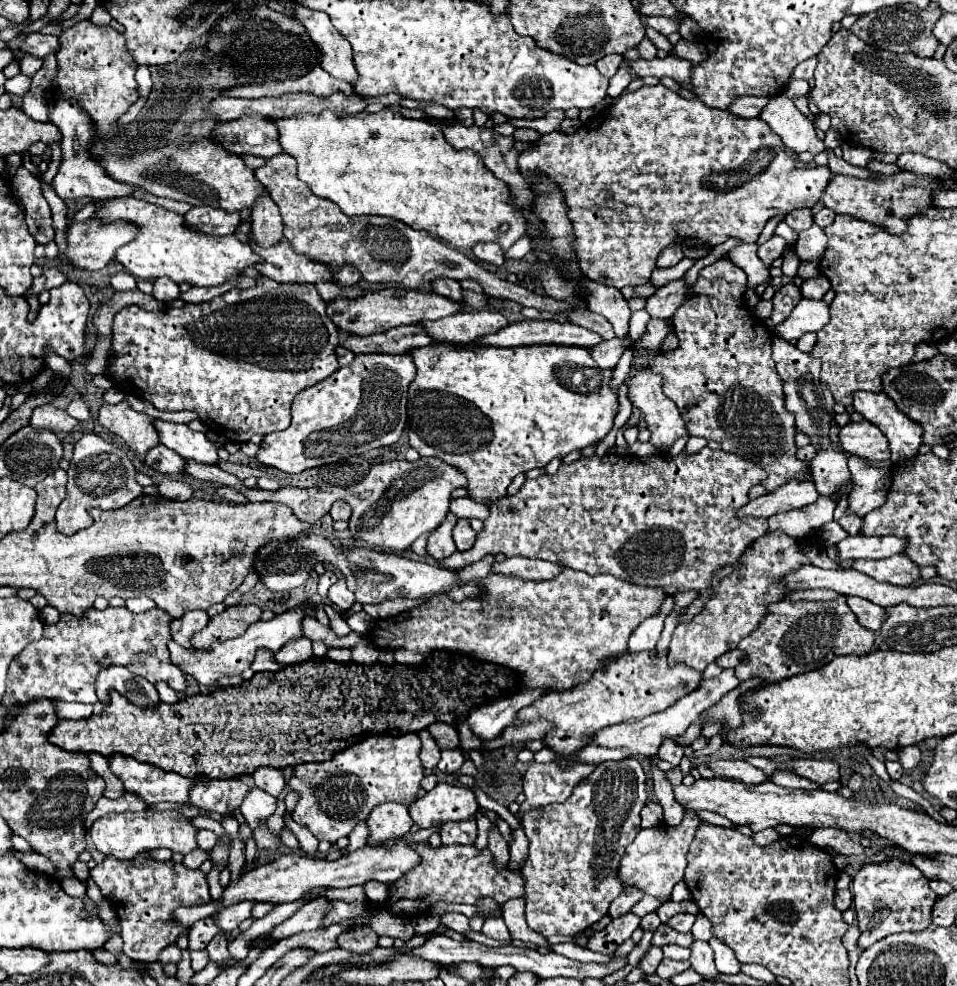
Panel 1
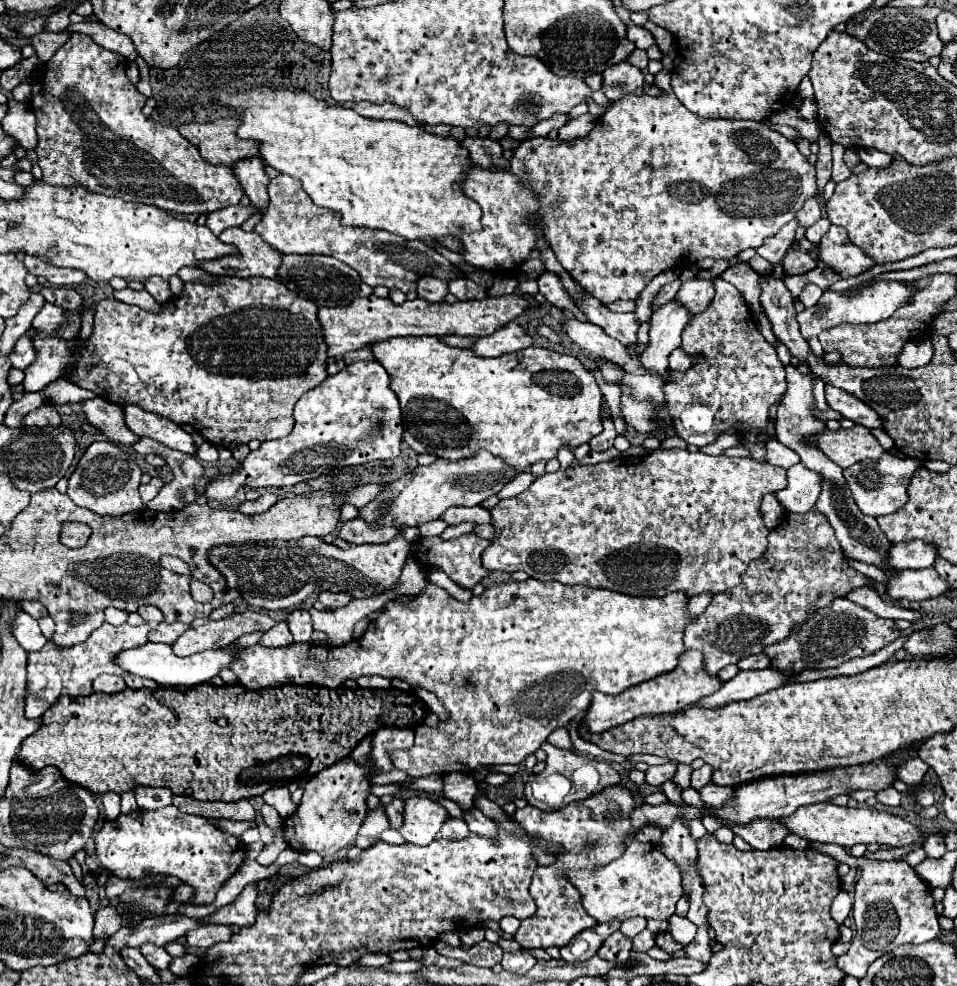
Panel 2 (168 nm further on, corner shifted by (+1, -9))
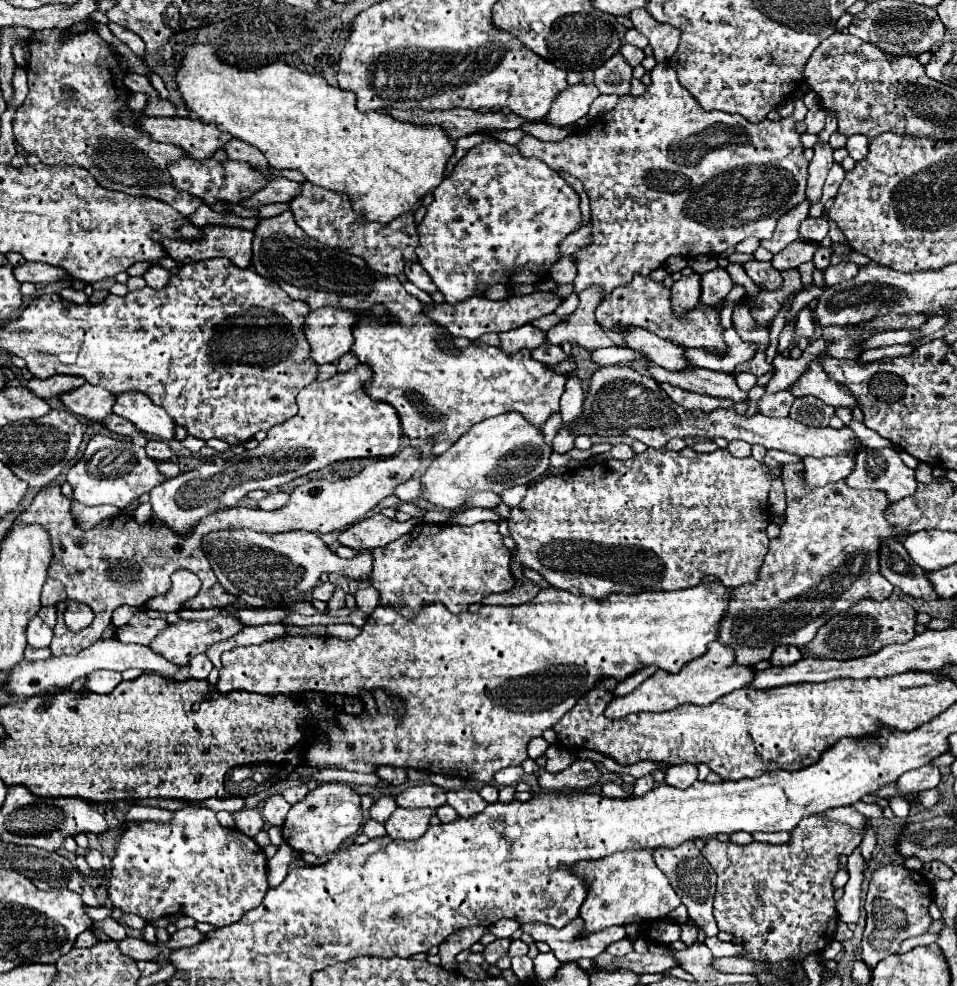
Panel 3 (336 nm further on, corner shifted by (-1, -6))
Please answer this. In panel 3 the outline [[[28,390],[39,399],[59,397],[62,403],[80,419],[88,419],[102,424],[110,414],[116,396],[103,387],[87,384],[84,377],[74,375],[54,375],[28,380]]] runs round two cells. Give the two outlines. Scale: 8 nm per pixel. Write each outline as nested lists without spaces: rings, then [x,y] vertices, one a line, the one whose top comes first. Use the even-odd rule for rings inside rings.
[[[54,375],[44,379],[32,377],[32,379],[28,380],[27,388],[32,395],[47,400],[50,397],[59,397],[59,395],[78,389],[84,384],[87,384],[84,377]]]
[[[84,384],[78,389],[59,395],[59,399],[80,419],[92,420],[99,424],[113,414],[113,406],[116,403],[115,395],[92,384]]]

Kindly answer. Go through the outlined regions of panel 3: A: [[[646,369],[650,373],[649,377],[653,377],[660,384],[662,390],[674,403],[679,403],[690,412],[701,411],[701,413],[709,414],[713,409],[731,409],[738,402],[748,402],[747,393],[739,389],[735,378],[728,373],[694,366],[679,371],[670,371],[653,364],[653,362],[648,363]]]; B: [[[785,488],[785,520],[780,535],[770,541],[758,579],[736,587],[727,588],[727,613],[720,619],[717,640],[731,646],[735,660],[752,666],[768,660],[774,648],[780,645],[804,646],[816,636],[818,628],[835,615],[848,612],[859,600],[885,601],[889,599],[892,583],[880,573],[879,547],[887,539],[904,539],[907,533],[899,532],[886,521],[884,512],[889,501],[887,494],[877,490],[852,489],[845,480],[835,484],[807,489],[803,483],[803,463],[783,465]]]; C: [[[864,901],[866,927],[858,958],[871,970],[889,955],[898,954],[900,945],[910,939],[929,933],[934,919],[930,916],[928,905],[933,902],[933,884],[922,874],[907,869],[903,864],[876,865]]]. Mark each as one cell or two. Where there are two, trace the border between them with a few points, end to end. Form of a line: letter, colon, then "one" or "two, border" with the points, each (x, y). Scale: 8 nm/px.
A: two, border (660, 384), (667, 381), (695, 392), (731, 399), (735, 403)
B: one
C: one

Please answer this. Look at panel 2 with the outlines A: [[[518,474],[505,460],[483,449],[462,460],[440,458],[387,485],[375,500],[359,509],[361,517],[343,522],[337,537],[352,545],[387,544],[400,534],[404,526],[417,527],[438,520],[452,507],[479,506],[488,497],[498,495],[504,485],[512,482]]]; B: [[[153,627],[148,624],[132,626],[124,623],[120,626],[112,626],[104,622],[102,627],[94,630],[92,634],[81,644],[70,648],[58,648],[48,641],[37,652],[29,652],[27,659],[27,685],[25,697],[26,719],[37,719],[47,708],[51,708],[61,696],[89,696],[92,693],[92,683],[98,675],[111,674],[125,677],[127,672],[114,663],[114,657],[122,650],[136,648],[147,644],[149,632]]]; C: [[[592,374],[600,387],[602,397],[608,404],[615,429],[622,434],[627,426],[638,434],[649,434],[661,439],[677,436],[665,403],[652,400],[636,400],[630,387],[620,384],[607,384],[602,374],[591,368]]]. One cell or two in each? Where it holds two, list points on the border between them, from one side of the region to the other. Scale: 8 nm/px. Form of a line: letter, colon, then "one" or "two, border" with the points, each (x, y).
A: two, border (361, 516), (377, 526), (394, 526), (399, 532)
B: one
C: two, border (620, 385), (620, 414), (627, 425)

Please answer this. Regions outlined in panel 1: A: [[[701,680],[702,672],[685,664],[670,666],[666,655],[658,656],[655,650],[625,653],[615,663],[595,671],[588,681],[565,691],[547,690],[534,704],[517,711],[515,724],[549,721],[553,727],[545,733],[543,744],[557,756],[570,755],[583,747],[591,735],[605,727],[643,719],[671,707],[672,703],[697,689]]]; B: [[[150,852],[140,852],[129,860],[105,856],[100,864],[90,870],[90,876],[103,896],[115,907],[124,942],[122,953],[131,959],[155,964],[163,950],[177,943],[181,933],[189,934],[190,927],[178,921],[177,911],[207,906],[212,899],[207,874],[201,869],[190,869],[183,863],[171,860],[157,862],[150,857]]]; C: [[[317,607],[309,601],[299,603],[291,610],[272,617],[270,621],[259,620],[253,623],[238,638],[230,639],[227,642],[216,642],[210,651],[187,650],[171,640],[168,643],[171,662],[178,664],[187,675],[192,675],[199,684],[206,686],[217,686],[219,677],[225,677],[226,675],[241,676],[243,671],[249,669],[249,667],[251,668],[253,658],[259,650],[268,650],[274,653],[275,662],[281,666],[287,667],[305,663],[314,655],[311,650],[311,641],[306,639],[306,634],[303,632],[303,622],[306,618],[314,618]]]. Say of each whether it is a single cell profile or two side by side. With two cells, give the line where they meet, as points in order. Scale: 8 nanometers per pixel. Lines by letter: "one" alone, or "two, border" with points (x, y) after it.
A: one
B: one
C: two, border (305, 638), (296, 638), (288, 642), (274, 654)

